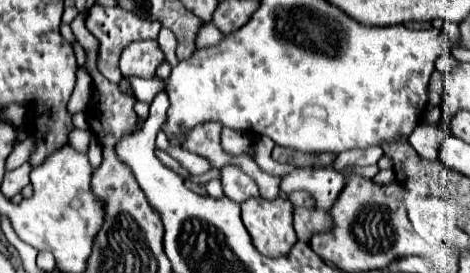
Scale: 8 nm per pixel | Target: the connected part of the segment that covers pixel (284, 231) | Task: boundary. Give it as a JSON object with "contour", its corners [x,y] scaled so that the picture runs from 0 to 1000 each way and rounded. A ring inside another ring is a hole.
{"contour":[[[526,729],[513,744],[513,802],[543,912],[564,941],[602,941],[632,883],[623,839],[623,758],[606,729]]]}

